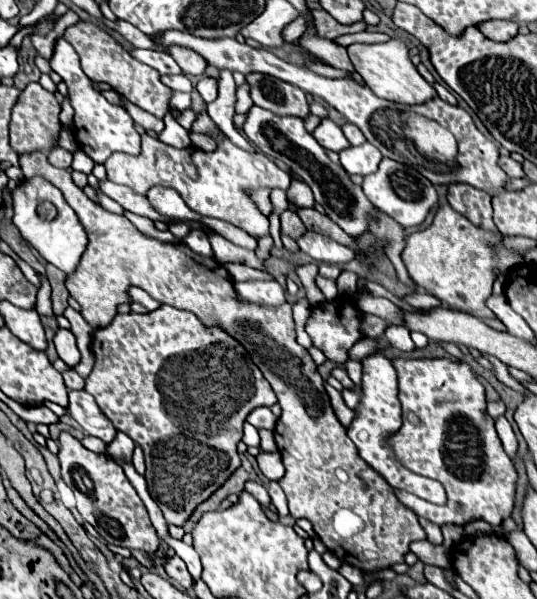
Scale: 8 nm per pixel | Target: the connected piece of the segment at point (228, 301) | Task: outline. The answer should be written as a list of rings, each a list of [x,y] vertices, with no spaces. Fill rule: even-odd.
[[[28,153],[26,157],[20,157],[20,167],[24,177],[40,175],[56,185],[86,229],[86,251],[76,271],[66,279],[66,289],[80,303],[80,313],[86,323],[94,331],[110,325],[116,315],[116,307],[120,303],[130,303],[126,289],[136,285],[160,303],[192,311],[202,317],[206,325],[218,323],[230,331],[234,339],[242,341],[252,361],[260,367],[282,407],[274,438],[285,467],[284,477],[278,483],[286,493],[290,515],[294,519],[306,517],[314,525],[322,543],[338,559],[362,571],[378,573],[396,563],[404,563],[410,543],[426,539],[426,533],[418,523],[418,515],[400,503],[396,489],[390,487],[390,483],[364,459],[360,459],[346,427],[334,415],[330,397],[324,389],[324,379],[316,371],[314,359],[296,341],[292,307],[288,303],[278,307],[260,307],[240,301],[232,289],[230,275],[218,261],[190,251],[184,243],[162,243],[138,233],[124,215],[110,213],[88,199],[84,191],[76,187],[66,169],[58,169],[48,163],[46,153]],[[342,507],[352,509],[366,525],[364,531],[352,539],[342,539],[332,527],[332,515]]]

